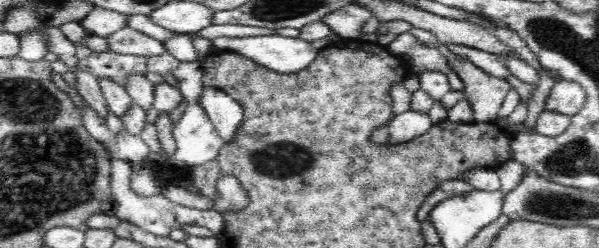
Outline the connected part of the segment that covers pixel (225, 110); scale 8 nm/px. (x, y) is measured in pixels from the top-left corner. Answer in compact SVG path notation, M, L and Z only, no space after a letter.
M204 87L197 101L223 142L229 143L244 120L242 105L222 89L214 87Z

